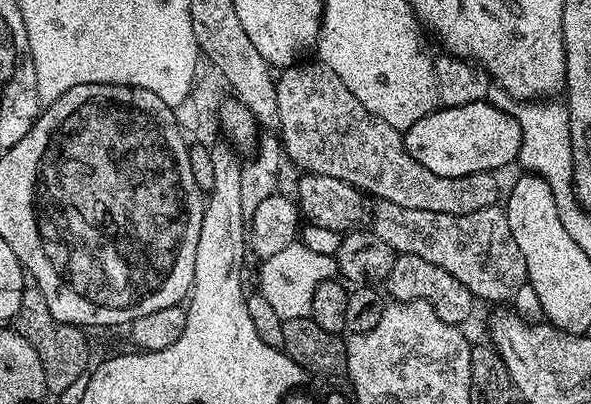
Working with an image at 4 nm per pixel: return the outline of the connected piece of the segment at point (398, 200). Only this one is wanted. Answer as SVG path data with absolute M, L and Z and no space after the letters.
M298 62L276 77L277 128L281 147L284 155L288 159L290 156L301 167L302 173L331 174L331 178L343 178L343 182L355 186L360 192L377 200L395 202L395 206L407 206L407 210L435 210L439 214L470 216L475 214L475 210L487 210L498 203L503 188L497 185L498 177L494 173L480 172L459 178L439 178L439 174L431 174L427 166L419 166L419 162L407 154L402 133L387 126L383 118L371 114L371 110L367 110L367 106L363 106L363 102L359 102L347 86L343 86L343 78L339 78L335 70L320 62L305 63Z

